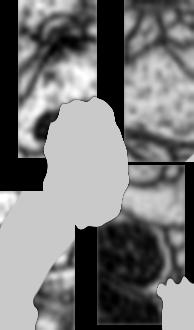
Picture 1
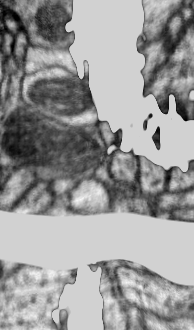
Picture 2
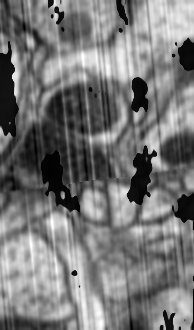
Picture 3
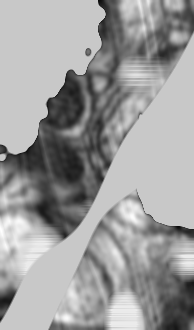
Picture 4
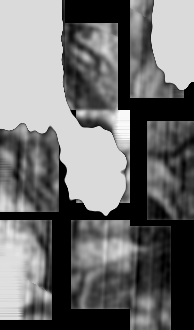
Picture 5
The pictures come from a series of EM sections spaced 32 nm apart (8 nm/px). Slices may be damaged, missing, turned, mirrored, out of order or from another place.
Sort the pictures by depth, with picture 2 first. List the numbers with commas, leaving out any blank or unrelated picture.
2, 3, 1, 4, 5

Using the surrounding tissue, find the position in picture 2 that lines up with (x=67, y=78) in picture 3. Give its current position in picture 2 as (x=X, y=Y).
(x=47, y=68)

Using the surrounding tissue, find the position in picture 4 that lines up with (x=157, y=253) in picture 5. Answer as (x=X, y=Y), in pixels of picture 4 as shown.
(x=51, y=136)

